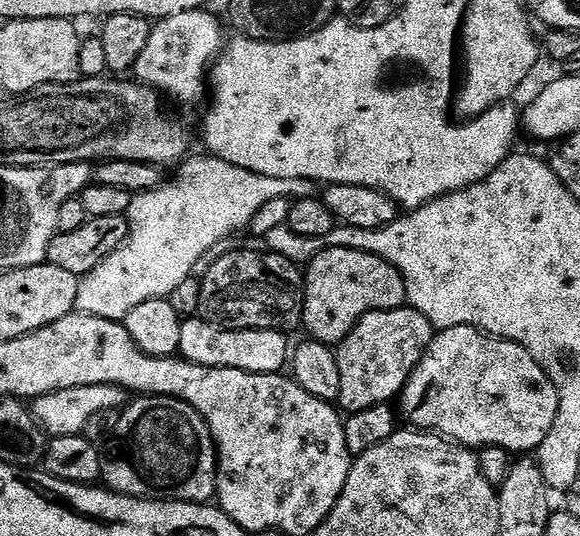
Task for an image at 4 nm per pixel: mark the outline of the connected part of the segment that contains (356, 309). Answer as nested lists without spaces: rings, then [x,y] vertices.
[[[325,248],[316,258],[305,265],[304,287],[306,297],[302,307],[302,324],[307,328],[309,339],[319,340],[321,344],[337,346],[343,338],[352,331],[364,318],[364,314],[383,312],[384,310],[396,310],[407,303],[404,278],[396,266],[389,264],[384,258],[376,254],[368,254],[360,250],[348,250],[347,248]]]

